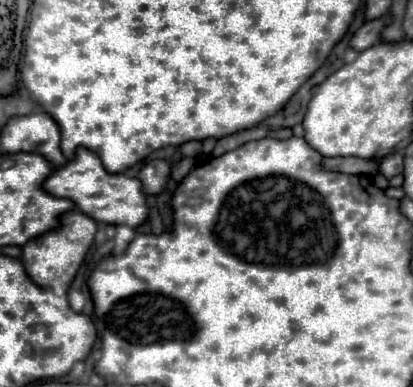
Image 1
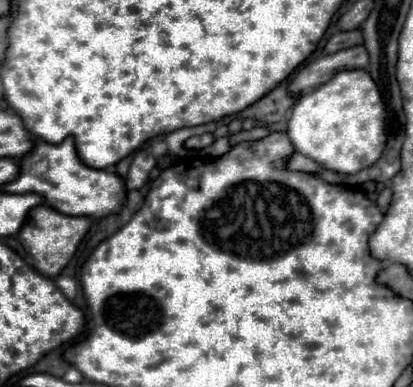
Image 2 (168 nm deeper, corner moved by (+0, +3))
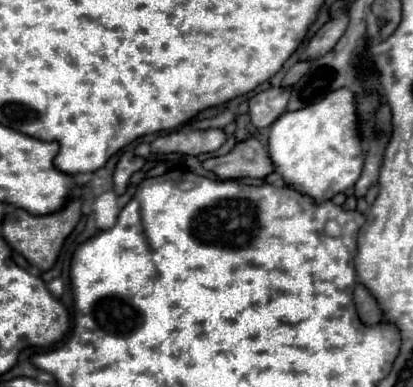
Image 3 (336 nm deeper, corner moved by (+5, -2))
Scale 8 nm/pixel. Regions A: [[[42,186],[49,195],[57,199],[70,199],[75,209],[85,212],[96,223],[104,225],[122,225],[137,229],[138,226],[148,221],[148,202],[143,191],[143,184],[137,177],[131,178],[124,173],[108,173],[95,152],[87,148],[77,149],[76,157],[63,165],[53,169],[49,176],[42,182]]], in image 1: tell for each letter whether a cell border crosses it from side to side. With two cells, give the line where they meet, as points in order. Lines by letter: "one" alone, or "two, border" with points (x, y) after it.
A: one

